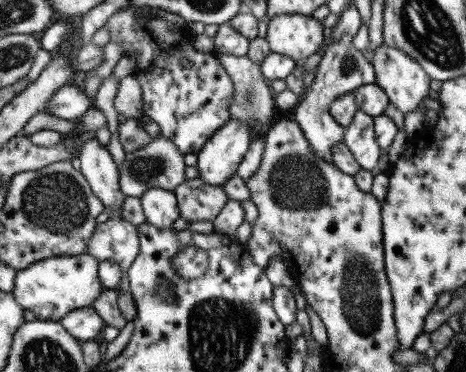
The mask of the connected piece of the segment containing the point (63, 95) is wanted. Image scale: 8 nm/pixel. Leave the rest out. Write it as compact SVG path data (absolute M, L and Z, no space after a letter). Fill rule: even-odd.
M68 85L59 88L47 102L48 112L69 121L75 121L84 116L92 107L92 98L78 85Z

